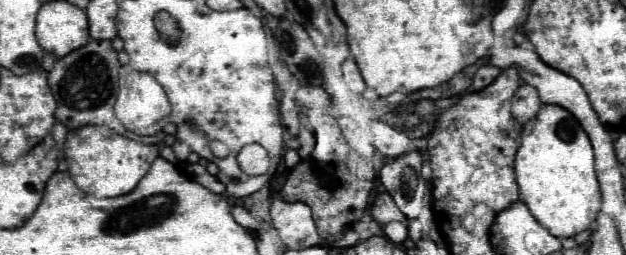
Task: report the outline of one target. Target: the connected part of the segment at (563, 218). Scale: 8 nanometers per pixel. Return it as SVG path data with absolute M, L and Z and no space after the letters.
M544 106L522 132L522 146L516 152L516 182L518 182L518 198L528 206L532 216L540 226L544 226L556 238L572 238L578 232L590 228L600 210L600 190L594 174L594 154L586 132L580 128L578 120L562 110L560 106Z

